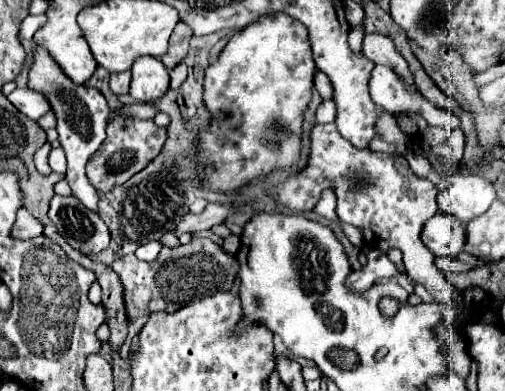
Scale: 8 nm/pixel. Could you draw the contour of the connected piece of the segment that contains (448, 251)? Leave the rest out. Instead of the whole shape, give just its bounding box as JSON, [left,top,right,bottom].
[422,213,466,257]

